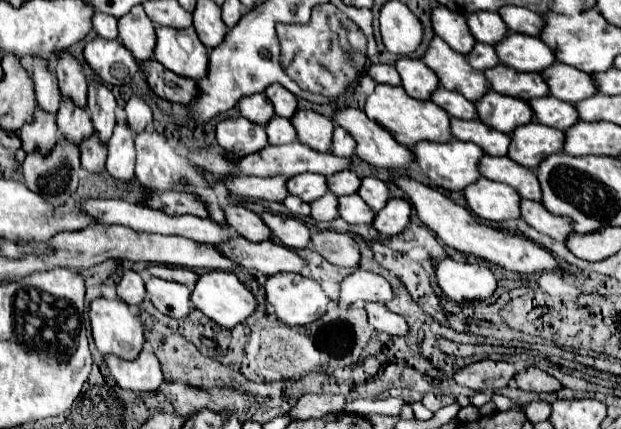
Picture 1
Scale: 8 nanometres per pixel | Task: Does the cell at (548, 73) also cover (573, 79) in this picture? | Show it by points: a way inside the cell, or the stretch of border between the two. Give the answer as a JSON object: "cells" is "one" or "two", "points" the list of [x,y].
{"cells":"one","points":[[561,76]]}

